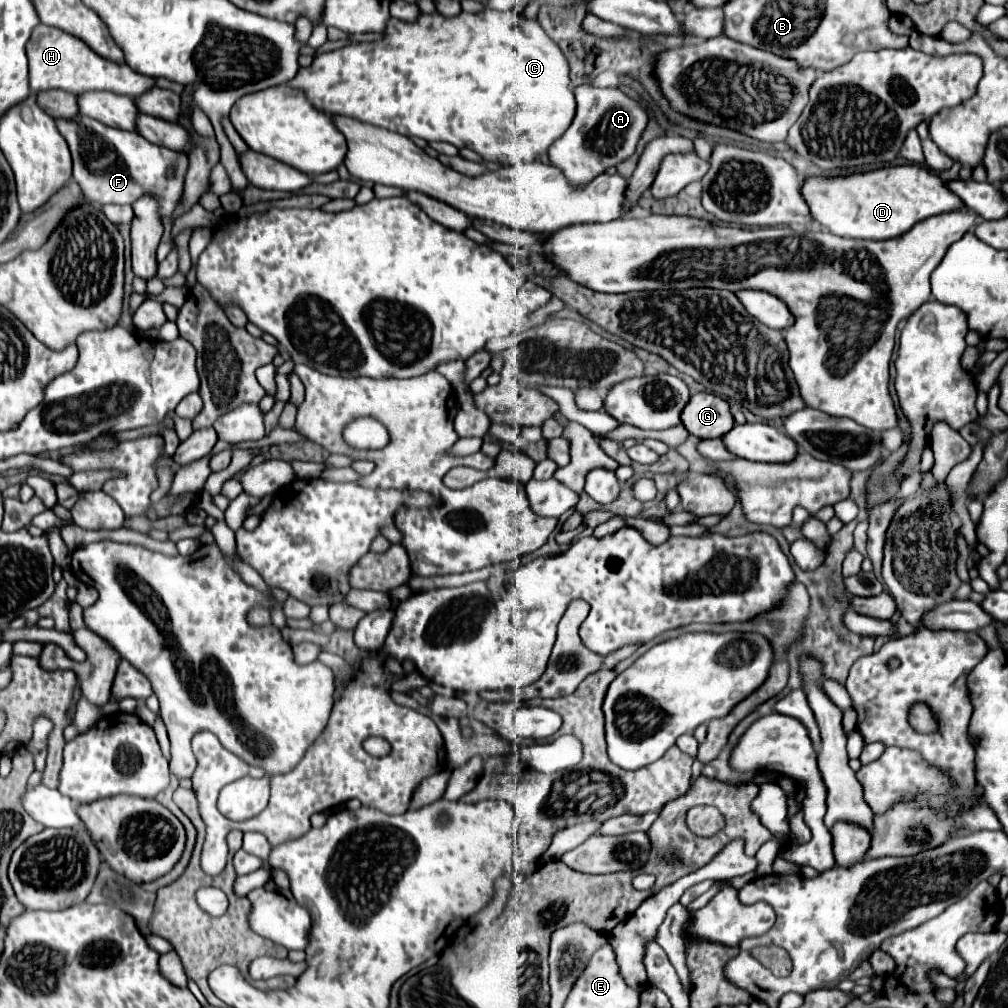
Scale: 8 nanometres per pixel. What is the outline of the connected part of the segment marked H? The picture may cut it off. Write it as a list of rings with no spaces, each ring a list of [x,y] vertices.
[[[36,25],[36,29],[32,29],[32,35],[26,45],[26,55],[30,61],[32,93],[46,89],[62,89],[74,95],[80,95],[84,91],[112,91],[118,95],[138,97],[154,85],[152,77],[136,73],[126,63],[114,63],[110,59],[100,57],[82,39],[48,25]]]

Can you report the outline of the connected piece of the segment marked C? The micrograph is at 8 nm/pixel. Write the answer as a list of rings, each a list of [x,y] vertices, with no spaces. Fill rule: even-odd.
[[[486,9],[480,13],[466,13],[462,11],[456,17],[444,17],[438,11],[426,15],[420,13],[414,23],[406,23],[400,19],[390,17],[384,29],[384,37],[374,43],[356,43],[356,45],[346,45],[342,49],[330,51],[316,55],[310,67],[302,67],[296,77],[288,83],[292,89],[304,91],[306,99],[316,105],[322,111],[328,113],[338,113],[338,115],[348,115],[354,119],[360,119],[364,123],[384,127],[388,131],[398,131],[408,137],[420,137],[426,141],[448,141],[454,147],[470,147],[474,149],[484,161],[494,161],[500,165],[514,165],[514,163],[536,163],[540,155],[548,153],[550,145],[564,135],[564,131],[570,127],[574,113],[576,113],[576,101],[572,93],[572,83],[568,79],[568,61],[560,47],[544,33],[540,23],[536,19],[526,19],[524,13],[514,13],[514,11],[494,11]]]

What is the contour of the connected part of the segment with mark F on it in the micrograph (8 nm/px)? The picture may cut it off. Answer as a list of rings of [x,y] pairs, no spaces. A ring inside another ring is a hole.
[[[76,115],[74,119],[56,119],[56,127],[70,147],[74,161],[74,179],[88,201],[96,205],[130,205],[140,195],[154,193],[160,201],[162,217],[170,217],[180,205],[184,193],[184,175],[188,167],[186,155],[148,143],[132,131],[120,131],[84,115]],[[170,167],[176,169],[176,177],[172,179],[166,177],[166,169]]]

